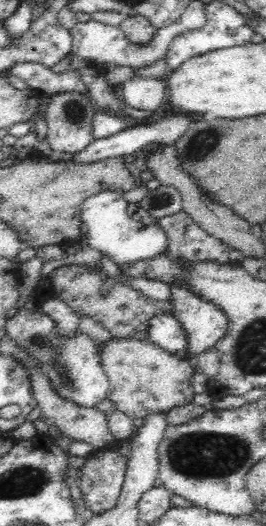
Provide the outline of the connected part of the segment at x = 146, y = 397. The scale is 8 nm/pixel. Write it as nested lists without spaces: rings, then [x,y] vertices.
[[[133,337],[113,338],[104,342],[101,352],[102,368],[109,379],[108,399],[113,406],[131,419],[144,418],[160,411],[169,412],[175,407],[192,401],[192,373],[194,362],[185,357],[170,354],[152,342],[140,341]]]

